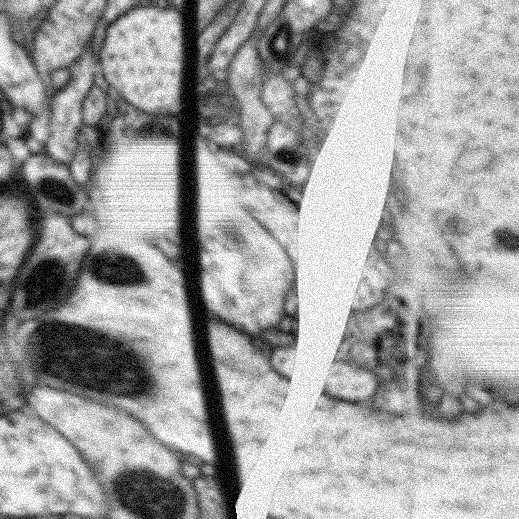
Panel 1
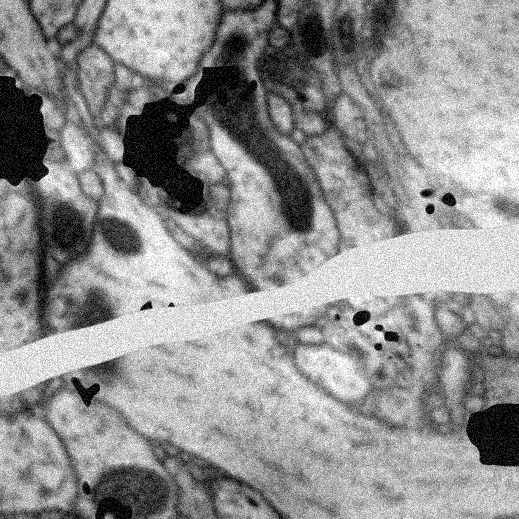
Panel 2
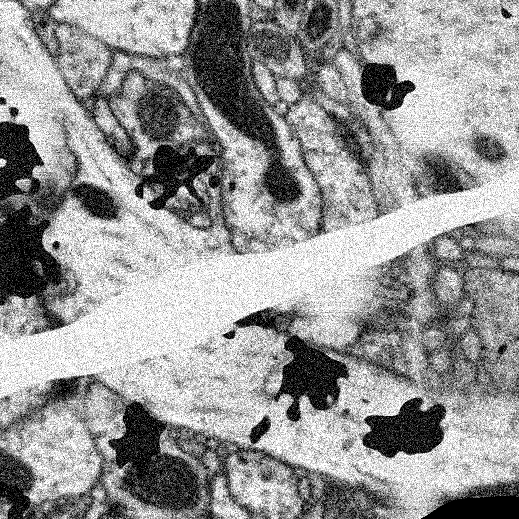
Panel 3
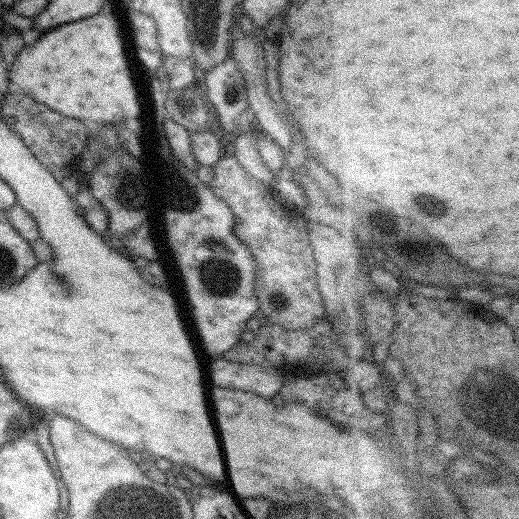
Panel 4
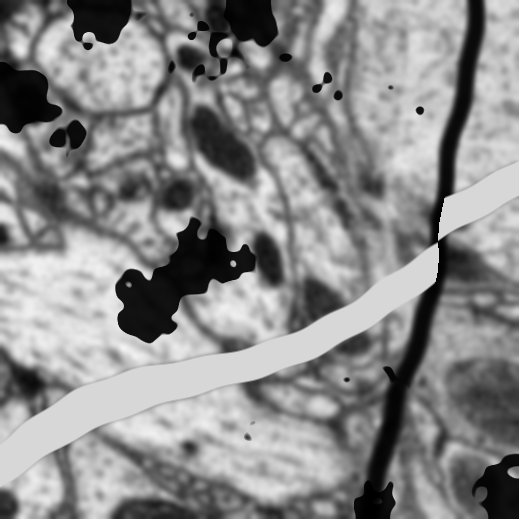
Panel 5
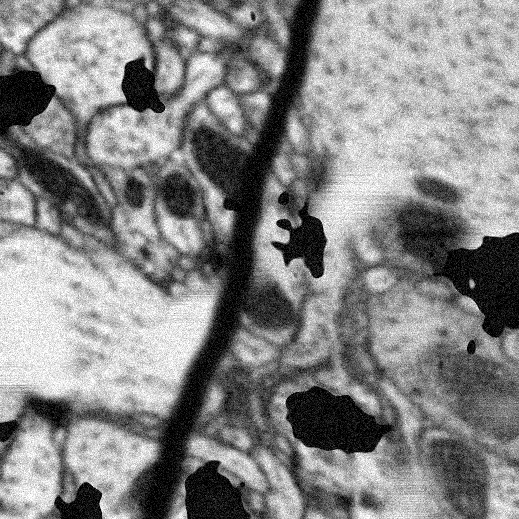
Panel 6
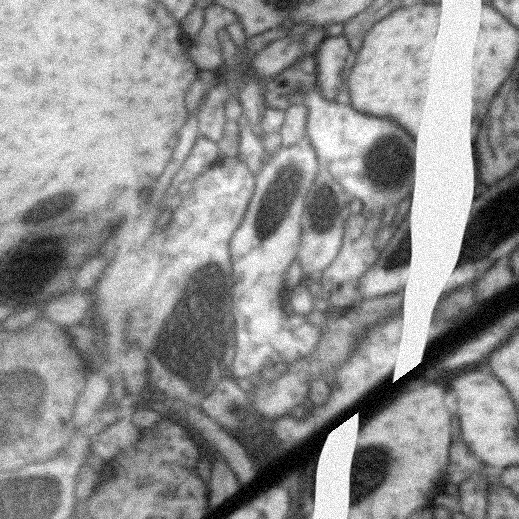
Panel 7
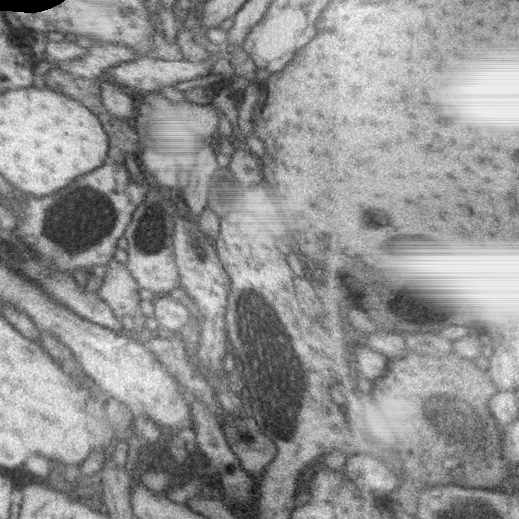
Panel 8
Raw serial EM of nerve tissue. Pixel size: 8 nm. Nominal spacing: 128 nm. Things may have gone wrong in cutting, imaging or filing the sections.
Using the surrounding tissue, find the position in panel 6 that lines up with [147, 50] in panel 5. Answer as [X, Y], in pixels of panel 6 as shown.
[143, 43]

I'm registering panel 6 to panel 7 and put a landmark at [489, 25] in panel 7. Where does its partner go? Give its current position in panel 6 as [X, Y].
[55, 37]

